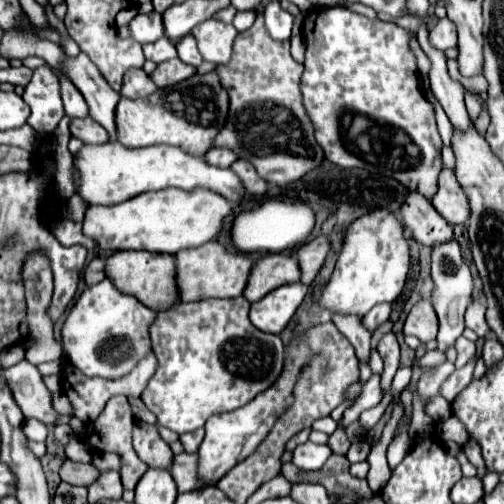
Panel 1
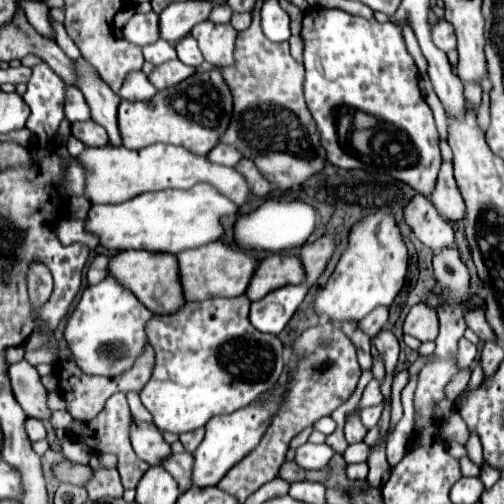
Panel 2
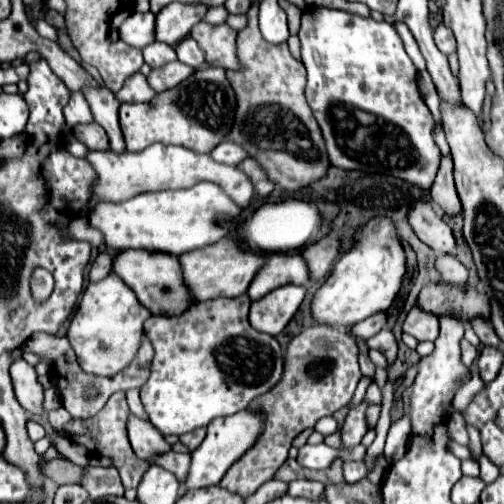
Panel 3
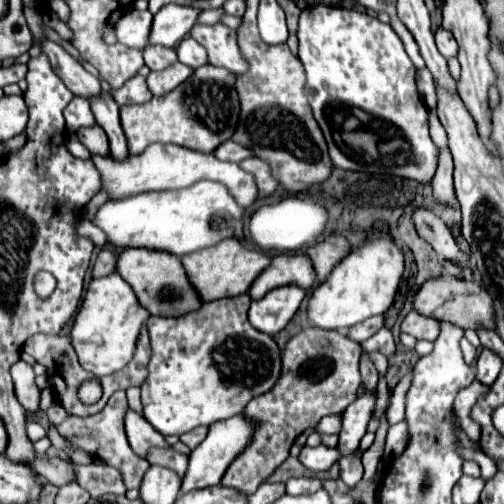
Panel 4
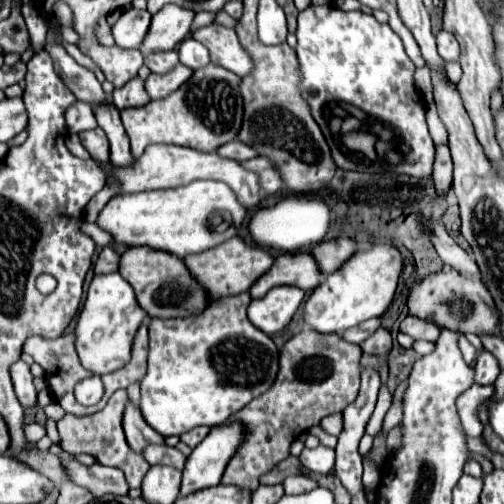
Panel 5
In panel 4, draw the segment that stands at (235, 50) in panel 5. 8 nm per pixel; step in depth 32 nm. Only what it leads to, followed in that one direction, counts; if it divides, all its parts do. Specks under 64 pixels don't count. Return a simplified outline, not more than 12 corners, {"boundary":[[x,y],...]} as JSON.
{"boundary":[[218,22],[190,36],[208,50],[210,64],[236,74],[248,70],[236,30]]}

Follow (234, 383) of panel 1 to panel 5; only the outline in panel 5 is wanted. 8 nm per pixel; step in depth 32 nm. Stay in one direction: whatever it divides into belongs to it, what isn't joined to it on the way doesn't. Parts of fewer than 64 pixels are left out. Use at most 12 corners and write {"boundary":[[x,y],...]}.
{"boundary":[[250,294],[152,318],[144,420],[218,426],[264,394],[276,344]]}

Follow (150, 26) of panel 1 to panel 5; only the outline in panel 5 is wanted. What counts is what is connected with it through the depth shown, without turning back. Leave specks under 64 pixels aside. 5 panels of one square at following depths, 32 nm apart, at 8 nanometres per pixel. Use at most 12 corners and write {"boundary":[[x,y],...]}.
{"boundary":[[124,10],[112,26],[120,48],[140,48],[150,26],[148,10]]}

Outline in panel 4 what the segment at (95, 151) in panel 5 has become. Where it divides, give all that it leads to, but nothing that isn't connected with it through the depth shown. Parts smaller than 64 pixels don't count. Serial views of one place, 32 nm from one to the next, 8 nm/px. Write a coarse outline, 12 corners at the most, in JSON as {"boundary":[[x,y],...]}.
{"boundary":[[100,126],[82,128],[80,142],[92,156],[110,154]]}

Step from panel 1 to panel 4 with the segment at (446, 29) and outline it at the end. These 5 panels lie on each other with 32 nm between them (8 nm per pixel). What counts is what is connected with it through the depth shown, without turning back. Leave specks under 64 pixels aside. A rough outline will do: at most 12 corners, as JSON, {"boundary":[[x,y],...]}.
{"boundary":[[436,32],[436,46],[446,60],[458,56],[452,32]]}

